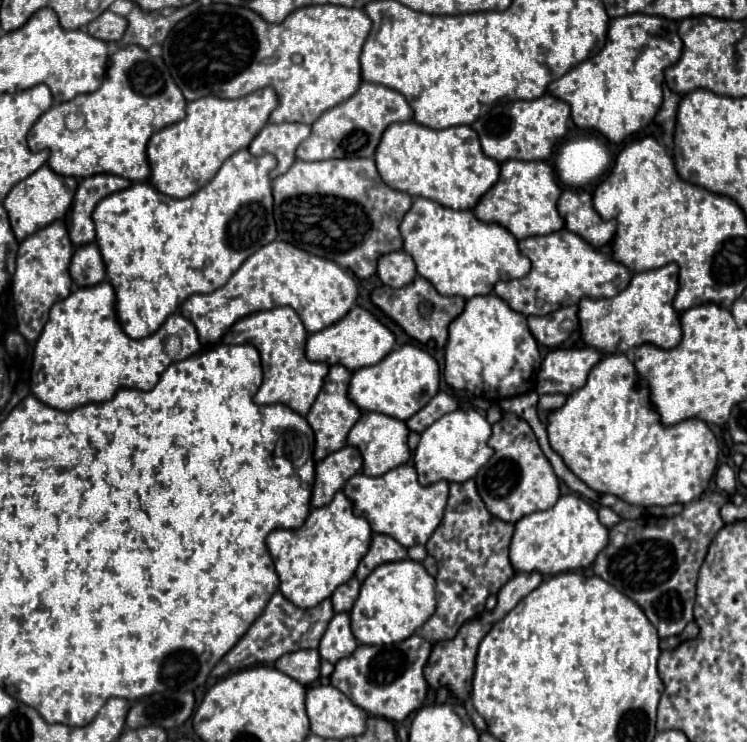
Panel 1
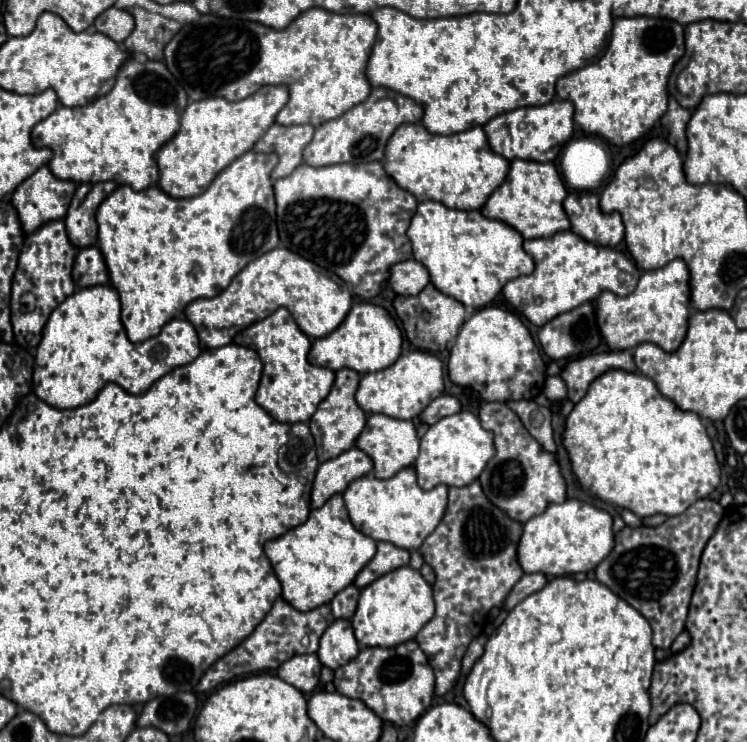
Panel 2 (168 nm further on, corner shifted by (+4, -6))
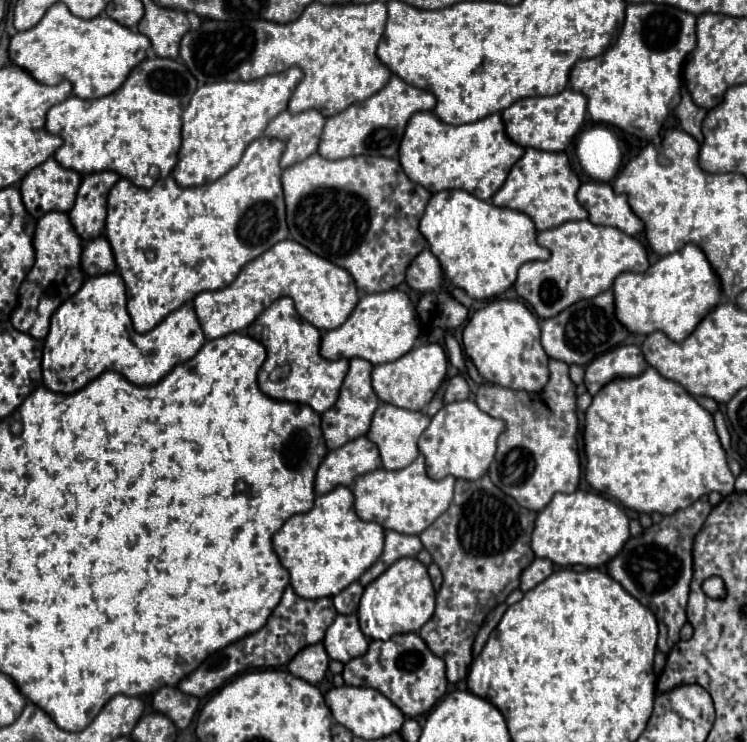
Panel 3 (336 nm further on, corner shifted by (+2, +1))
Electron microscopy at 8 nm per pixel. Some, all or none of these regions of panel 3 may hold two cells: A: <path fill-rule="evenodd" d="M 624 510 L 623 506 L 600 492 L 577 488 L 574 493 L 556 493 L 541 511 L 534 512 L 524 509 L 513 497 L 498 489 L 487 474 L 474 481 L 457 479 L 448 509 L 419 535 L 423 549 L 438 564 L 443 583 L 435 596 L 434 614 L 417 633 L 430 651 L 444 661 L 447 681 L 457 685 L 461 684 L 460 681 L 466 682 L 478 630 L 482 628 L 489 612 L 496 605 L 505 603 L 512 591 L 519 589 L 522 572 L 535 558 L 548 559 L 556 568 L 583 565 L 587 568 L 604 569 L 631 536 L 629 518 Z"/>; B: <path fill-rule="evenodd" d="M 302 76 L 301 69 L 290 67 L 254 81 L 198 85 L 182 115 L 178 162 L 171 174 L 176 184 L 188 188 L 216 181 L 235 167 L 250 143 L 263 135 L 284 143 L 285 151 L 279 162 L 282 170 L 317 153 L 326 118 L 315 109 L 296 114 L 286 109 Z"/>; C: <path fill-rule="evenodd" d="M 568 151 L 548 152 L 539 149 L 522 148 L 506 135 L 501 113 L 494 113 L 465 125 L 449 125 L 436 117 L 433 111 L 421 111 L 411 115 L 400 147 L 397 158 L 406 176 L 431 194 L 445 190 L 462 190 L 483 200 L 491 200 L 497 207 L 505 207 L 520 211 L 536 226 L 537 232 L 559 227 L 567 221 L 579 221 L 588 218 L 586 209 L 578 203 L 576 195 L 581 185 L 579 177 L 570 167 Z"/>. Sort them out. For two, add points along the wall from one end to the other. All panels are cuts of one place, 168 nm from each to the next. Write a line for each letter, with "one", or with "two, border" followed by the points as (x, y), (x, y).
A: two, border (537, 512), (533, 521), (529, 542), (529, 547), (535, 557)
B: two, border (285, 109), (282, 109), (267, 123), (264, 134)
C: two, border (525, 148), (521, 156), (509, 169), (506, 178), (491, 199)

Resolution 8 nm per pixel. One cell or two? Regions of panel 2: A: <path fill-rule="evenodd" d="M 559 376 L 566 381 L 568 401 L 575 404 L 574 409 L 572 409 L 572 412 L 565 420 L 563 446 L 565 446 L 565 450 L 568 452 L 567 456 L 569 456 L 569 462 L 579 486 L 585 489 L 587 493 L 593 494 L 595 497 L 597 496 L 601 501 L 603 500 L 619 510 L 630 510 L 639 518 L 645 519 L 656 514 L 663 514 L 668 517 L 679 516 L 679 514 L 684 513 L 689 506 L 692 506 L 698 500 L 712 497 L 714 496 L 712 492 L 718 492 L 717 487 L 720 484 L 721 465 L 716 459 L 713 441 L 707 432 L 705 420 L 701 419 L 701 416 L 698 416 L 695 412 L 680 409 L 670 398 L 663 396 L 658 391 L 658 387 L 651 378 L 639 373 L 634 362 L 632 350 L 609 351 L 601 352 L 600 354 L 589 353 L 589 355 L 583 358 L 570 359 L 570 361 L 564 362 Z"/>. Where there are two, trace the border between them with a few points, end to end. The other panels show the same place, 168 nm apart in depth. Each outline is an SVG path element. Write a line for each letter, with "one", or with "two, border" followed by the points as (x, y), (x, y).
A: two, border (638, 373), (623, 369), (605, 371), (589, 386), (587, 392), (576, 404)

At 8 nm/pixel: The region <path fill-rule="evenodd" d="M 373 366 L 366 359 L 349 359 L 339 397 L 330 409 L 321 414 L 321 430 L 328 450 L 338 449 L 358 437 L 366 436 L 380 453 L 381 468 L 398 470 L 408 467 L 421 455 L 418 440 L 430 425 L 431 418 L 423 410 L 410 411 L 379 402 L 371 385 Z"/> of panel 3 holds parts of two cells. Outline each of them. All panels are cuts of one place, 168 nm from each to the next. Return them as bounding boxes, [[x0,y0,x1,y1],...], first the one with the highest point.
[[321,359,379,450],[367,402,431,470]]

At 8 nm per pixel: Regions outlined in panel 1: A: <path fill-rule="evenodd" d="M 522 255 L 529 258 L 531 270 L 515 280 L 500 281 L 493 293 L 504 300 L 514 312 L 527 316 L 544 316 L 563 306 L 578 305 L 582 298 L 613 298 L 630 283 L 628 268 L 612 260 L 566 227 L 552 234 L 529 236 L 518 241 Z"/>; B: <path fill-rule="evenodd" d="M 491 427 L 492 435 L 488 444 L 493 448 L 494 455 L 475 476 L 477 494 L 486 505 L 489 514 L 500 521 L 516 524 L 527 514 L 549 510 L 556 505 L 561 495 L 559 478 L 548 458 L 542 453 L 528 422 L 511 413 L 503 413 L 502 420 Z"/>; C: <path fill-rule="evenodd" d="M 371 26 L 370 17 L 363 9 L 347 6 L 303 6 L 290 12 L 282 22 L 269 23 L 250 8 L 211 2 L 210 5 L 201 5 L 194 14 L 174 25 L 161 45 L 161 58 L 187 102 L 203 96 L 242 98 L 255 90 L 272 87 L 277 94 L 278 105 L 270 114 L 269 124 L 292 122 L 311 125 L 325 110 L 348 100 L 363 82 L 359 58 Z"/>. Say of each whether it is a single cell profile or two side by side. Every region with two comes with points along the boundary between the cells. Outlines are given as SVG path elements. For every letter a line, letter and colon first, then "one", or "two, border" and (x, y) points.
A: one
B: one
C: one

